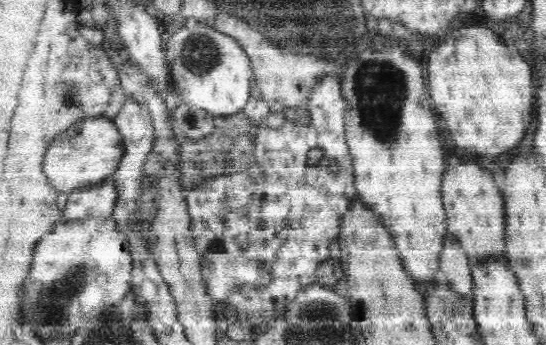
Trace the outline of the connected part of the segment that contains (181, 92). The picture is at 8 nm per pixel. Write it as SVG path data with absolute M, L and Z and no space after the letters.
M190 17L185 26L178 28L166 40L166 56L172 72L172 89L181 102L190 103L216 115L228 115L240 112L254 96L254 71L249 54L236 38L216 30L208 22Z

